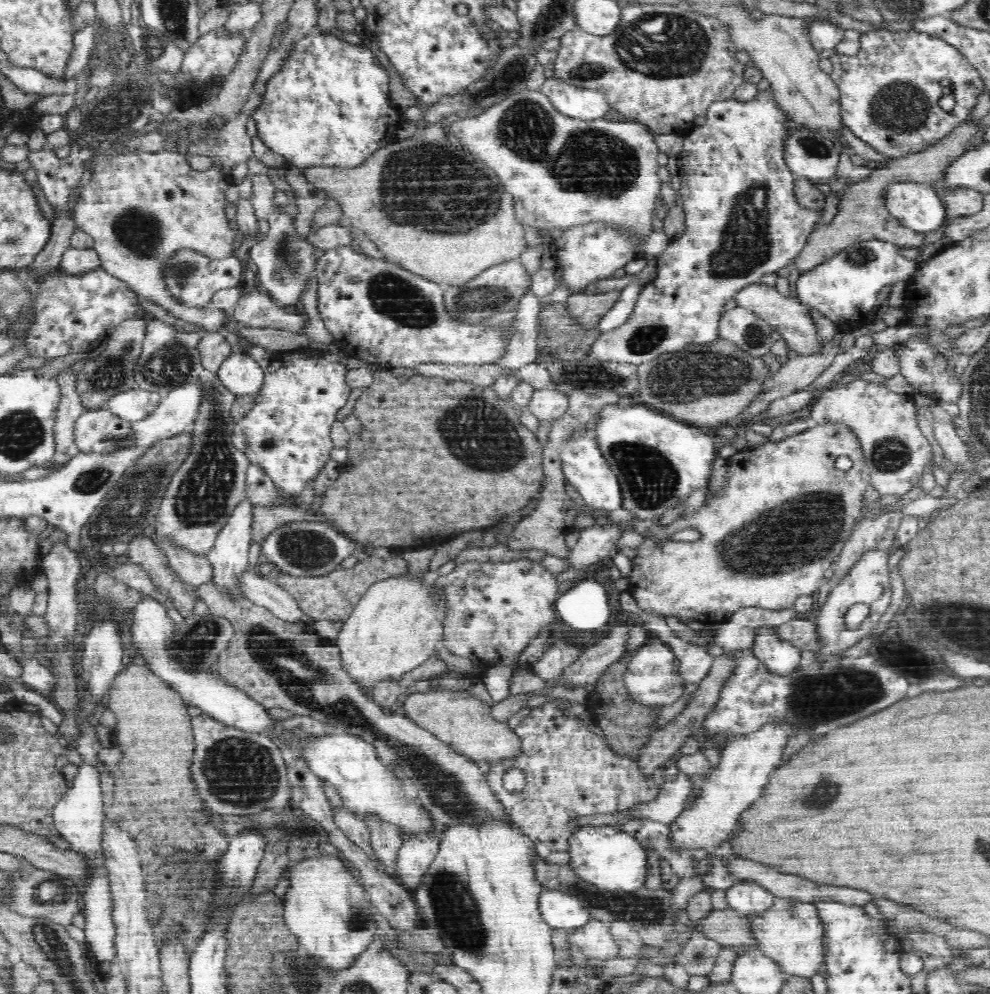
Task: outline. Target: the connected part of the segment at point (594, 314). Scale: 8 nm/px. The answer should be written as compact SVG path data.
M611 289L610 292L602 294L590 292L589 295L578 292L572 293L565 305L578 324L584 328L597 328L602 317L614 306L618 297L618 289Z

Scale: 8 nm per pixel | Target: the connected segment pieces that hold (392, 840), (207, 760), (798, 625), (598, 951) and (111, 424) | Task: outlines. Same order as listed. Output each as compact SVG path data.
M373 816L364 818L364 822L369 828L370 840L374 851L376 851L376 857L385 865L385 873L390 874L399 882L399 878L395 874L395 856L400 846L404 844L406 834L403 834L402 830L399 830L397 826L379 822Z
M203 713L191 718L191 727L195 739L192 762L192 779L197 788L200 788L200 797L205 799L205 804L219 815L251 815L263 810L289 808L291 802L291 786L287 776L286 763L281 750L268 735L251 735L242 732L236 727L228 727L210 715Z
M801 615L776 626L776 635L795 646L799 651L811 649L815 651L819 647L818 634L815 634L815 622Z
M591 918L585 927L575 931L569 937L569 942L577 945L588 959L614 960L621 954L610 933L609 923L596 918Z
M105 407L82 413L73 428L80 453L114 454L130 447L134 440L132 423Z

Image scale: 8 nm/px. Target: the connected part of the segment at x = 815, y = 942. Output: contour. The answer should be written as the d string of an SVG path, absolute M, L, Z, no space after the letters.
M776 897L768 910L748 917L757 947L766 957L778 962L786 976L811 978L824 966L827 948L825 926L820 911L813 903Z

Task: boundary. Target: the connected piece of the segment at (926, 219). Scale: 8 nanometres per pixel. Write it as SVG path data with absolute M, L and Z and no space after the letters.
M896 183L888 186L884 199L888 212L912 231L926 234L946 220L947 209L932 184Z

